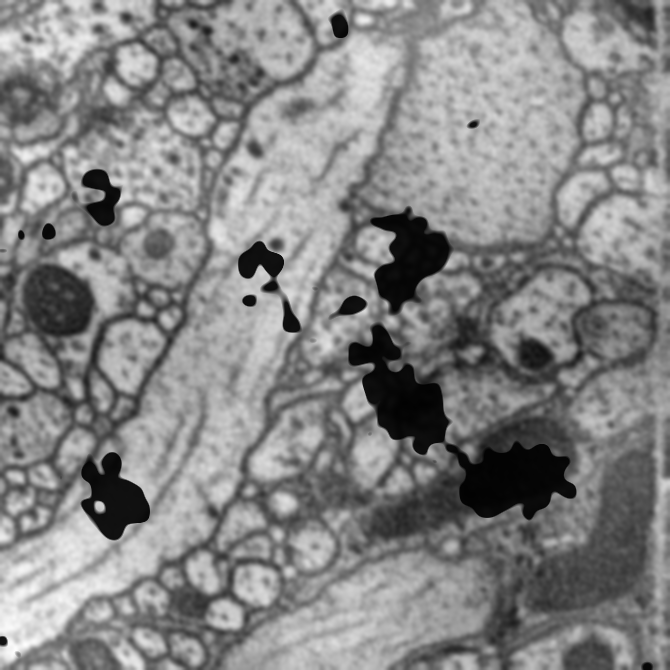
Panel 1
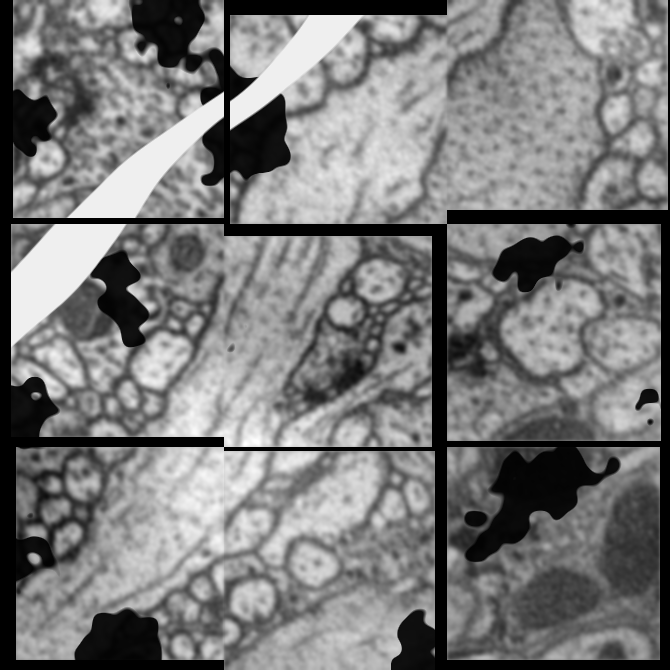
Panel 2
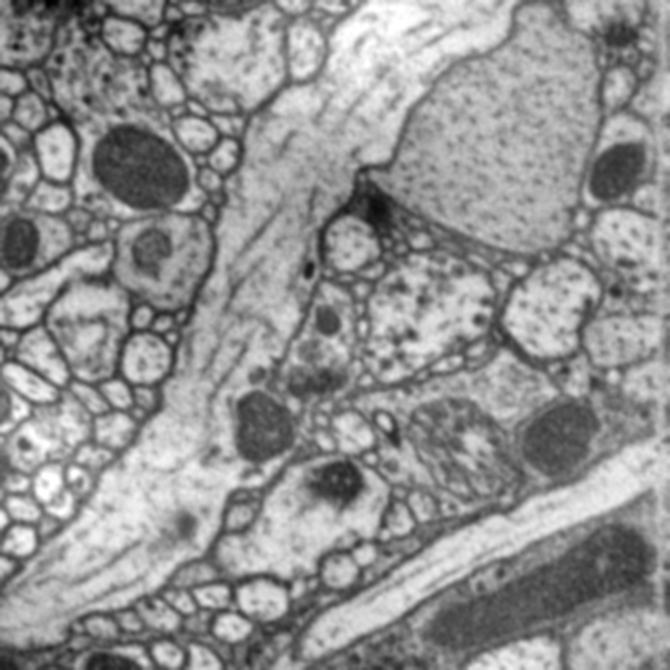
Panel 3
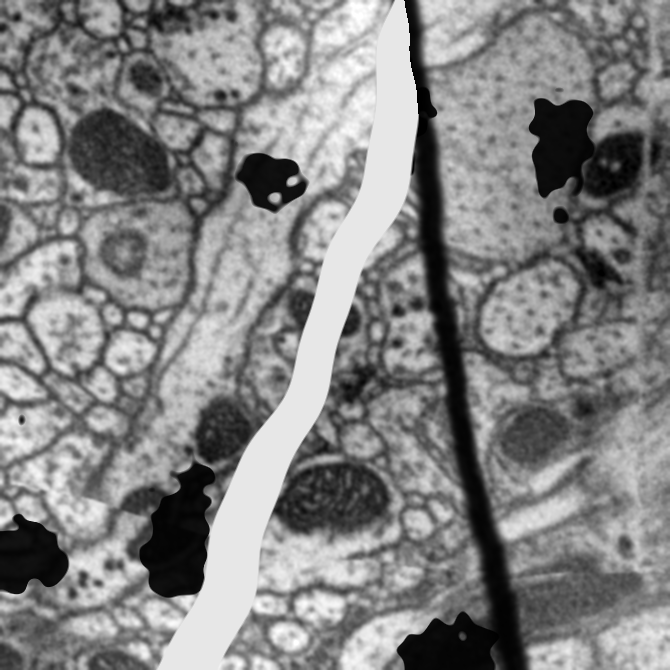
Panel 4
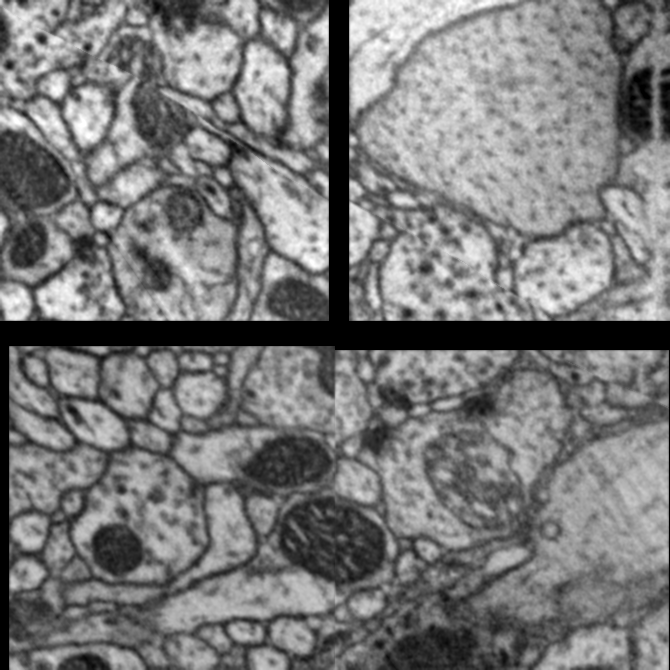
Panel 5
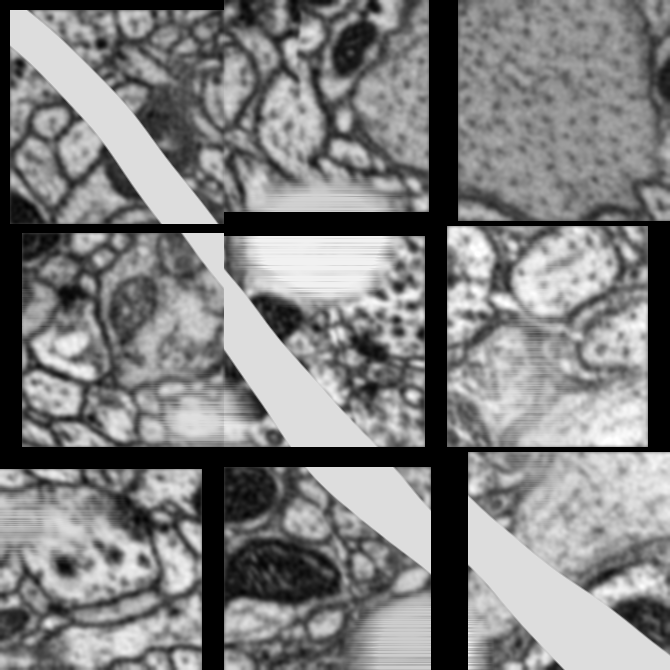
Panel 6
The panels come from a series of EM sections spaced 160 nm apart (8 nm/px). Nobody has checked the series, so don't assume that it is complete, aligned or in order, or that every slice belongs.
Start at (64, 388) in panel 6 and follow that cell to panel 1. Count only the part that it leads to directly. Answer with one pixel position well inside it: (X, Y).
(28, 351)

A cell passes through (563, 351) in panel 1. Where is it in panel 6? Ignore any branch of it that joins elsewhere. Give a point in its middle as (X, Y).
(574, 263)

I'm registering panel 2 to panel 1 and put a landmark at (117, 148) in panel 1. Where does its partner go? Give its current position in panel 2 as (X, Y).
(120, 133)

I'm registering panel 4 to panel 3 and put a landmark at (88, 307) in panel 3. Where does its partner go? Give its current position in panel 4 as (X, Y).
(60, 298)

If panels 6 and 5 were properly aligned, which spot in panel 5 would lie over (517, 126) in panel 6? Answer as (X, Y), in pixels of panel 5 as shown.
(487, 132)

